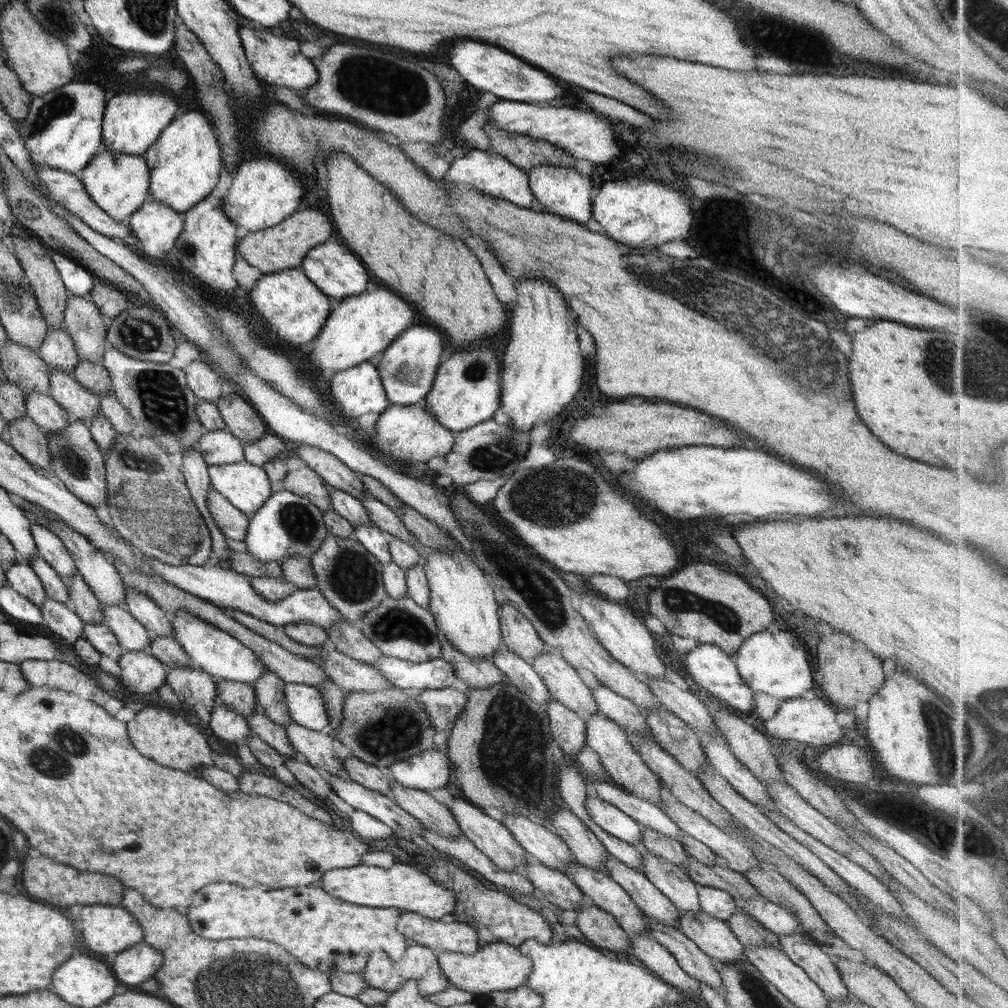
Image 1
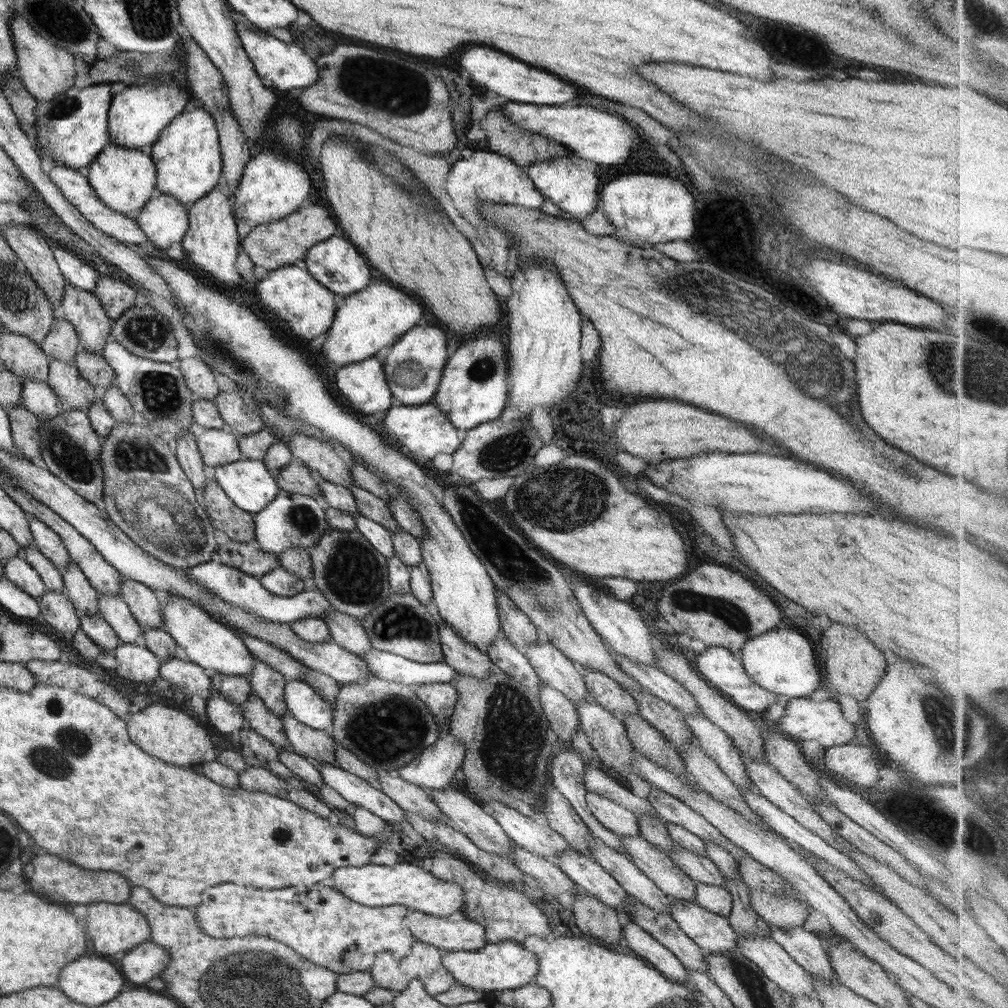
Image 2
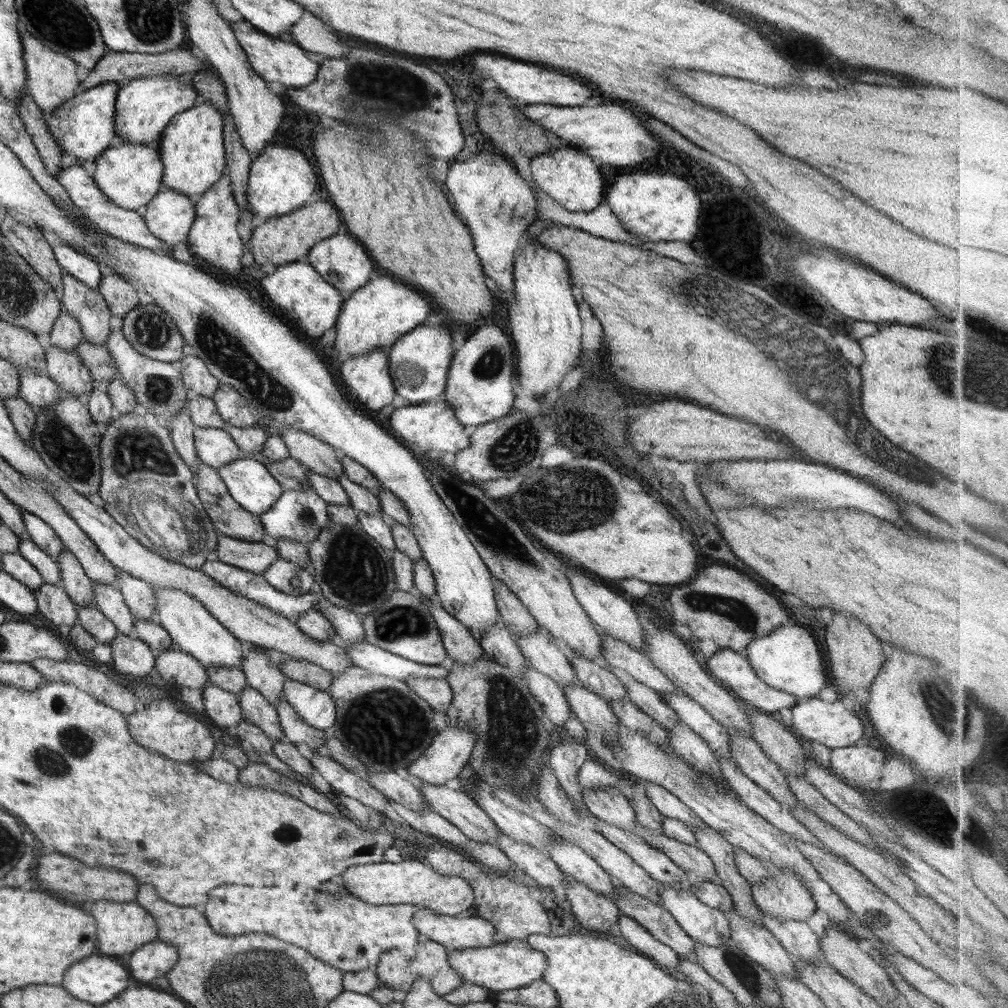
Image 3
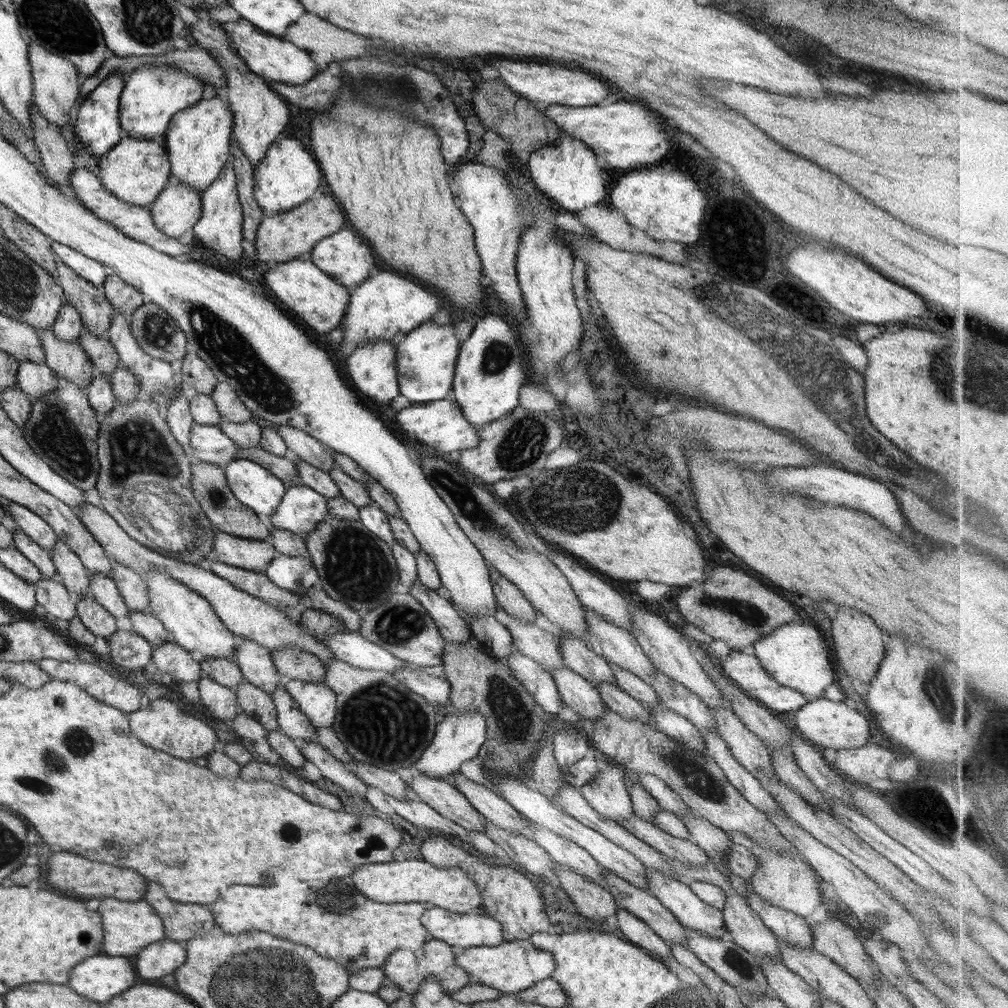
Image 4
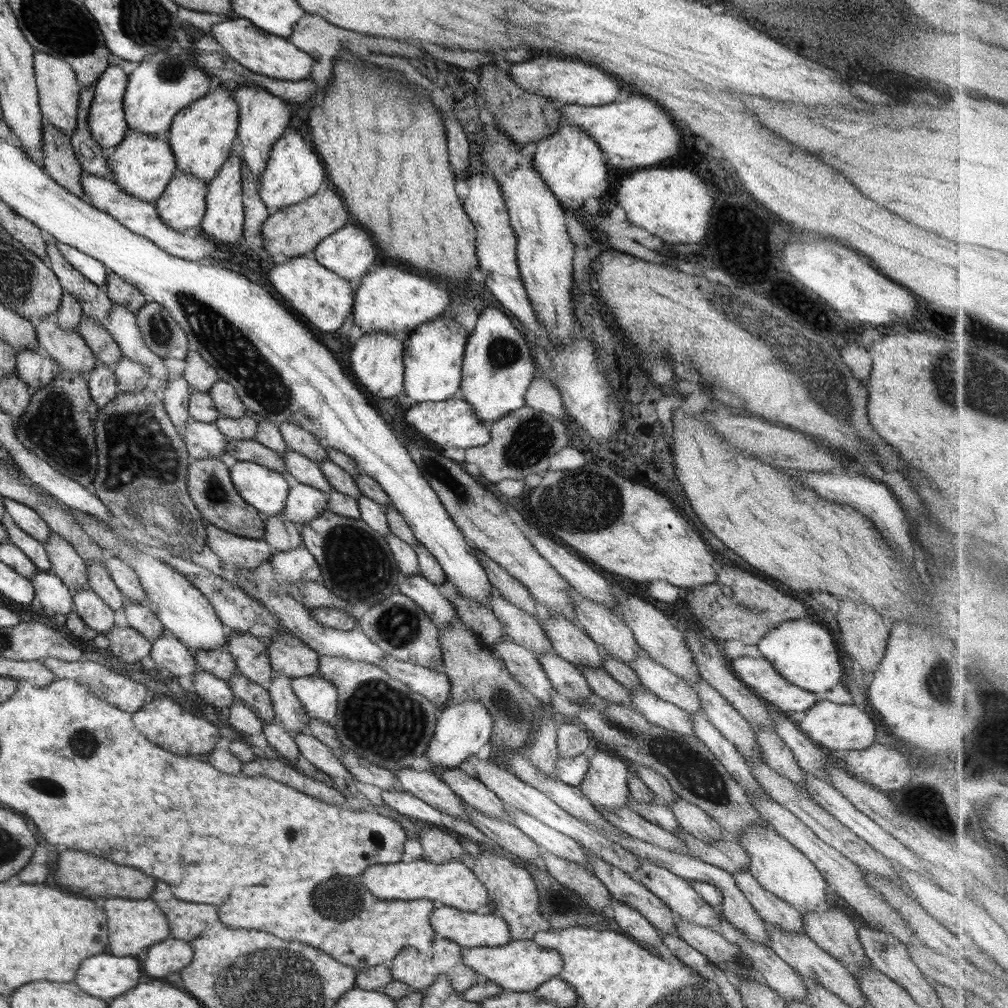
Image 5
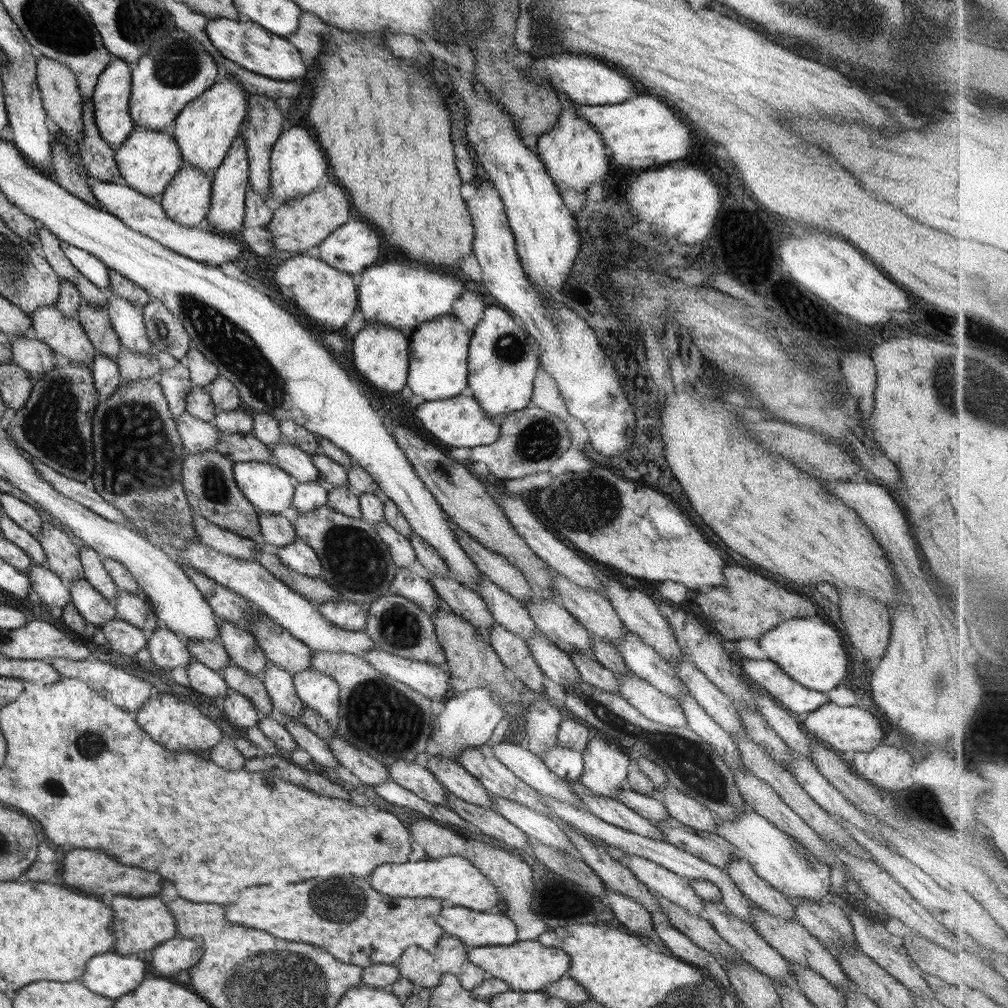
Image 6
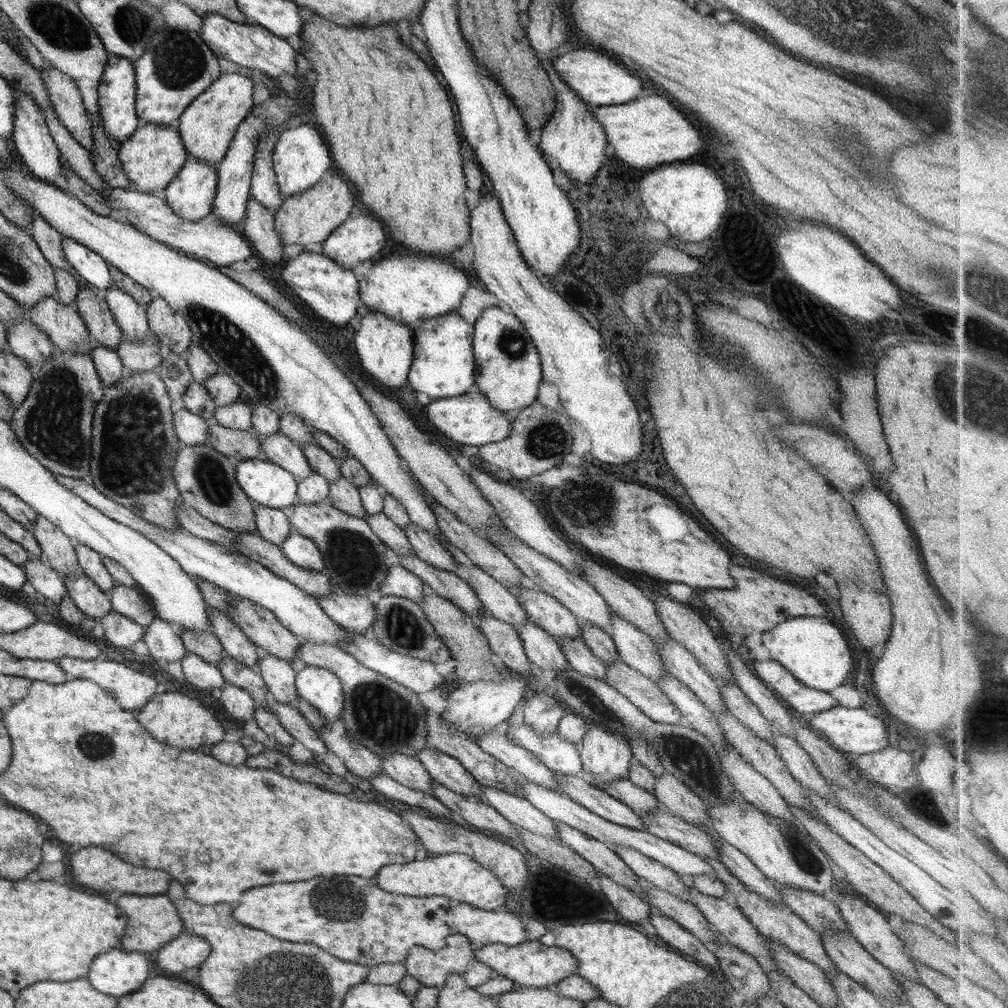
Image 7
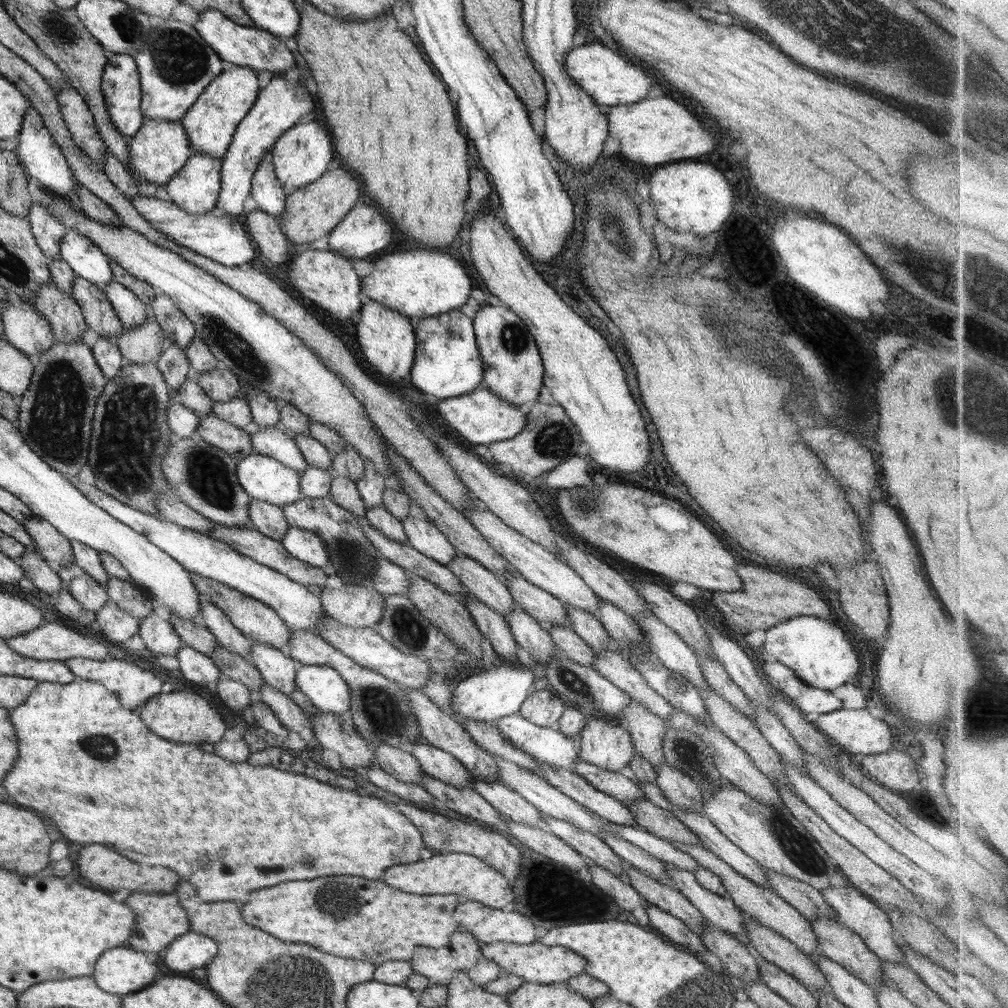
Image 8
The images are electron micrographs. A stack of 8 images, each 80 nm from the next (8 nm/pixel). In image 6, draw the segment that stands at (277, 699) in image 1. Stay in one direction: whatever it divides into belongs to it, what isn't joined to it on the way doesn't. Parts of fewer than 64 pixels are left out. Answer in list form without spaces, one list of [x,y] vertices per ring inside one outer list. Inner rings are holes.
[[[221,620],[218,641],[227,650],[231,662],[252,676],[267,669],[267,658],[259,640],[248,630]]]

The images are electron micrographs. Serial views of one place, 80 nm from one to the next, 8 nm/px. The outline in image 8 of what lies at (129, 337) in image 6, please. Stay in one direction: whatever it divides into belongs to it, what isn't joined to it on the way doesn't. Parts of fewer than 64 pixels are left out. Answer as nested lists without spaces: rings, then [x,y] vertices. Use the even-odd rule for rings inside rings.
[[[113,280],[103,291],[111,301],[112,308],[118,313],[119,319],[123,321],[125,330],[147,323],[145,303],[131,289]]]

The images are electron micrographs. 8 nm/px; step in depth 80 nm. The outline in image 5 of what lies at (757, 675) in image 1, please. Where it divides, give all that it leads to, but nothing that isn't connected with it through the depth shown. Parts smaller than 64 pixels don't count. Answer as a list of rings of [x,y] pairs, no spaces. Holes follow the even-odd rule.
[[[806,620],[784,622],[778,628],[770,630],[757,642],[760,654],[773,664],[790,684],[822,696],[832,686],[840,682],[845,672],[842,653],[835,642],[834,634],[830,634],[824,626]]]

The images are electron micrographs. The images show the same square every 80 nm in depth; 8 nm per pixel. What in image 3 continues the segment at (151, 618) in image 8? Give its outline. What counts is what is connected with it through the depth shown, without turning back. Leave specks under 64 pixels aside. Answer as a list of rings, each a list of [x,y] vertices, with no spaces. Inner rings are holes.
[[[165,650],[157,653],[155,660],[156,675],[162,684],[174,681],[183,688],[203,688],[209,684],[204,668],[193,656],[176,650]]]

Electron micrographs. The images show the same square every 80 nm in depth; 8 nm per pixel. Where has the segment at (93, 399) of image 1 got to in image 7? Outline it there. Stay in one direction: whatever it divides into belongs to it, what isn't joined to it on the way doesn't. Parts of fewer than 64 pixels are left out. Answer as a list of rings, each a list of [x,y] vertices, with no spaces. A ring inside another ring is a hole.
[[[56,294],[48,296],[41,300],[37,305],[31,307],[30,319],[35,321],[44,332],[50,336],[51,341],[56,345],[58,350],[64,352],[88,352],[93,349],[90,346],[90,332],[87,323],[80,316],[79,311],[74,305],[63,304],[62,301],[56,299]]]

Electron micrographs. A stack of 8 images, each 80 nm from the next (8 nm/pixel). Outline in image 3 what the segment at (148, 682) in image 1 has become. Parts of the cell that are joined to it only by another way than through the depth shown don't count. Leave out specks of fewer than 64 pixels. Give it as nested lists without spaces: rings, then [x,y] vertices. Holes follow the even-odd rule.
[[[118,633],[110,644],[113,668],[132,677],[148,676],[155,669],[157,653],[139,638]]]

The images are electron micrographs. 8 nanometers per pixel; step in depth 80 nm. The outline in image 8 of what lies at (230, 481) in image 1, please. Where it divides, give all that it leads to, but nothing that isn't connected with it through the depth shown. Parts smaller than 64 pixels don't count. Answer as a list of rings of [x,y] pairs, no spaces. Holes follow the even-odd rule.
[[[252,454],[237,462],[238,483],[252,499],[286,507],[304,499],[301,478],[288,466],[270,457]]]

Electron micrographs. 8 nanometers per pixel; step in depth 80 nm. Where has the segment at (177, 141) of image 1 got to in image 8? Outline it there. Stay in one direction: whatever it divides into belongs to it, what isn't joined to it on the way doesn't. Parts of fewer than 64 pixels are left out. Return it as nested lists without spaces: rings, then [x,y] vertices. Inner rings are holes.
[[[238,65],[234,69],[223,70],[208,84],[196,104],[192,104],[192,108],[180,120],[193,150],[209,154],[212,158],[223,158],[236,127],[252,109],[258,93],[256,70]]]

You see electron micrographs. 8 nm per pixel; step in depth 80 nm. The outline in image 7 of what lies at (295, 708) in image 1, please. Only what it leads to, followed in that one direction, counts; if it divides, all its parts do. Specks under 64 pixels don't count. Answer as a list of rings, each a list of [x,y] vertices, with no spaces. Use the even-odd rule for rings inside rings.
[[[306,666],[295,676],[297,693],[327,719],[340,718],[344,695],[340,679],[326,668]]]

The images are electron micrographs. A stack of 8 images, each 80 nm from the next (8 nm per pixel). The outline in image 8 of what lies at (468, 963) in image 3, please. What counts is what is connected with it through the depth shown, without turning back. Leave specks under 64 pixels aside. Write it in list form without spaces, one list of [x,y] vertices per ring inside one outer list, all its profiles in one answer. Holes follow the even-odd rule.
[[[540,942],[532,944],[492,943],[482,946],[482,955],[496,963],[502,970],[523,978],[524,983],[557,984],[582,974],[585,959],[563,947],[548,947]]]

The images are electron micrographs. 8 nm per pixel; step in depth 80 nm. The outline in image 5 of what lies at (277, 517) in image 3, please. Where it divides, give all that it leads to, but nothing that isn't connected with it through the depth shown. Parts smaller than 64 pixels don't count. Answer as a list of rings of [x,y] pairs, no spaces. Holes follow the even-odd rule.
[[[293,482],[282,514],[292,524],[304,525],[304,523],[316,519],[320,513],[325,512],[327,500],[328,493]]]

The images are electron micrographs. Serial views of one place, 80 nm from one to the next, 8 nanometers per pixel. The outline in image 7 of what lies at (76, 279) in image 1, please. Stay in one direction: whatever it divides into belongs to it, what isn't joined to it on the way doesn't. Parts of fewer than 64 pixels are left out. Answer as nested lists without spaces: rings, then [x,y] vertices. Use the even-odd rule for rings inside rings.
[[[66,237],[62,240],[62,250],[72,268],[96,290],[103,292],[114,286],[113,269],[104,257]]]

